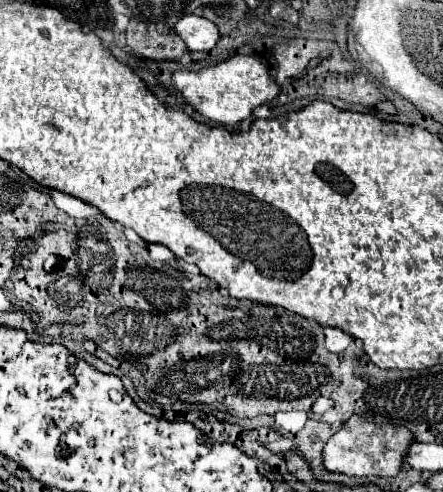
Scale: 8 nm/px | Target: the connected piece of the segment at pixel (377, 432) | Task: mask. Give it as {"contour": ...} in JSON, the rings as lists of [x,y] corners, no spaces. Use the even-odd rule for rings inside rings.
{"contour":[[[353,414],[339,432],[335,432],[323,450],[323,464],[331,472],[343,472],[349,476],[397,476],[405,464],[409,446],[415,442],[413,432],[405,426],[393,424],[371,424],[361,416]]]}

